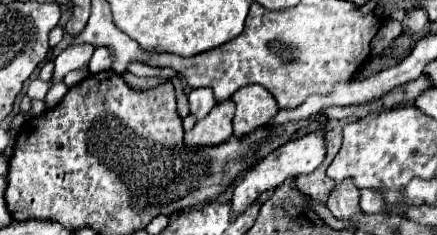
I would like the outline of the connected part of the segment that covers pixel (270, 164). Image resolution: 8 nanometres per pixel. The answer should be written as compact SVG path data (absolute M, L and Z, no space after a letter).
M312 132L310 136L302 136L296 140L290 140L288 144L282 144L280 148L276 148L274 152L270 152L264 160L260 160L260 164L256 164L254 168L250 168L244 176L240 176L240 180L234 184L234 194L230 198L230 210L232 210L232 218L236 218L240 212L244 212L244 208L248 204L252 204L262 192L270 190L270 188L278 188L282 186L288 178L300 176L300 174L310 174L314 172L322 160L326 156L324 150L324 134L320 132Z

